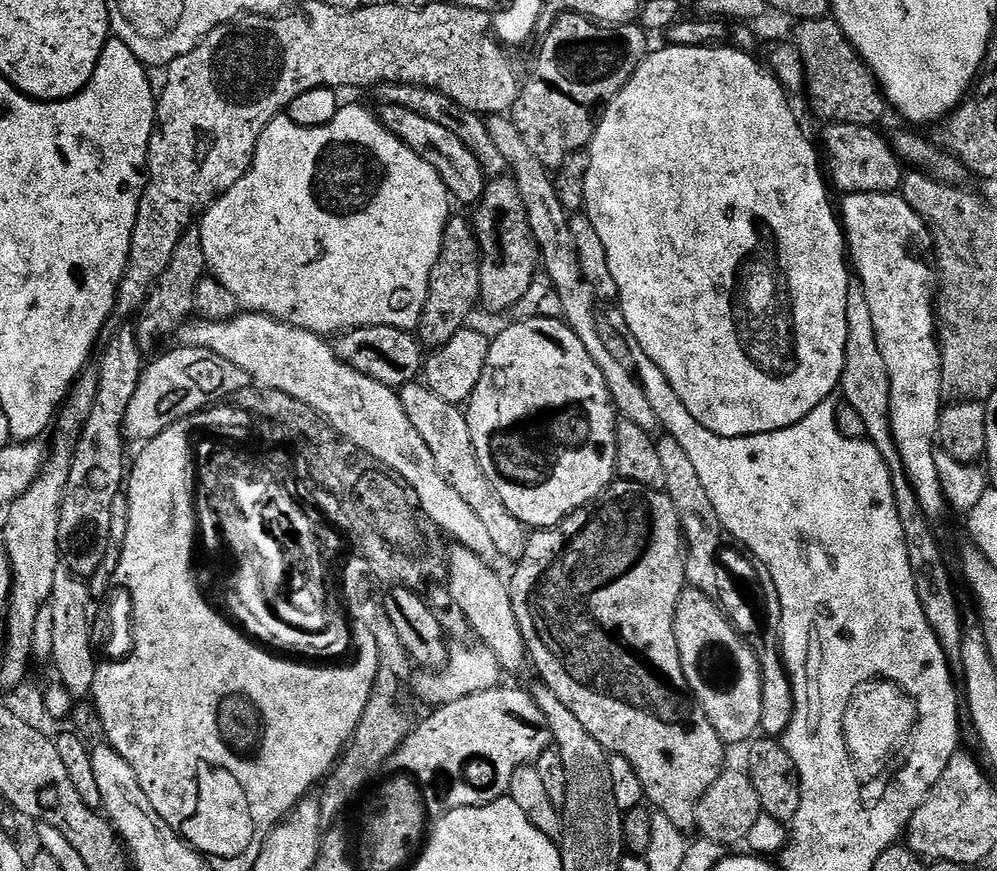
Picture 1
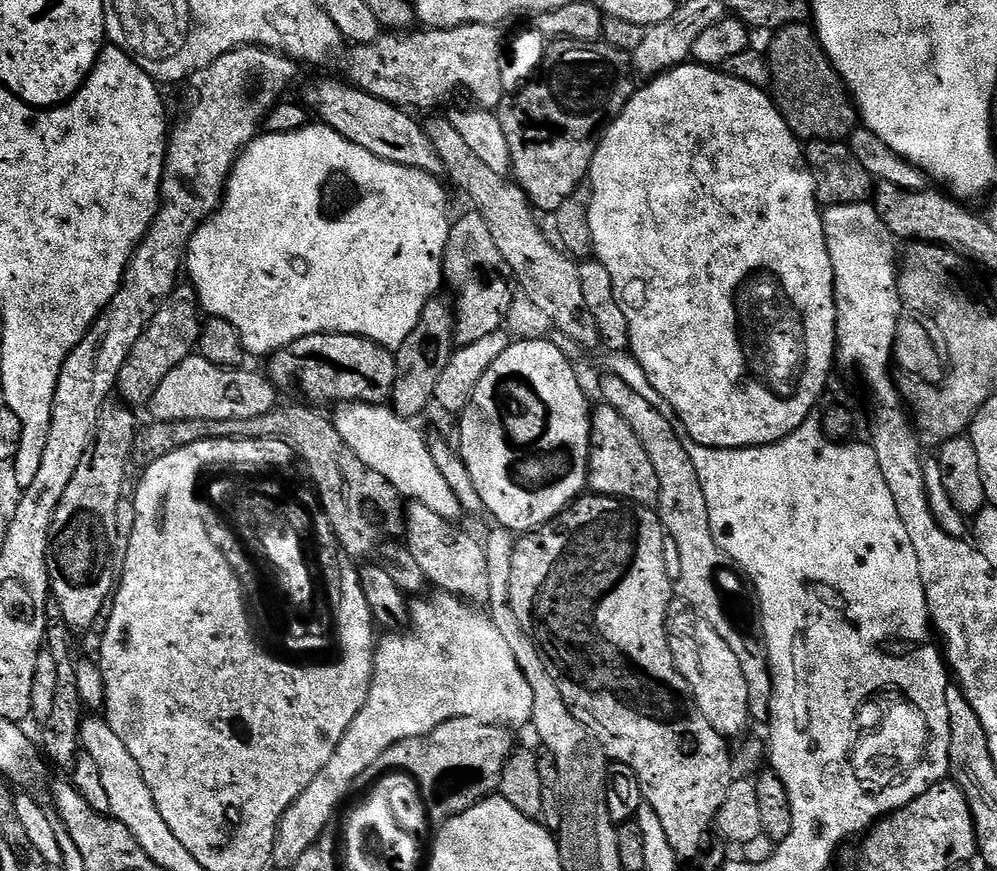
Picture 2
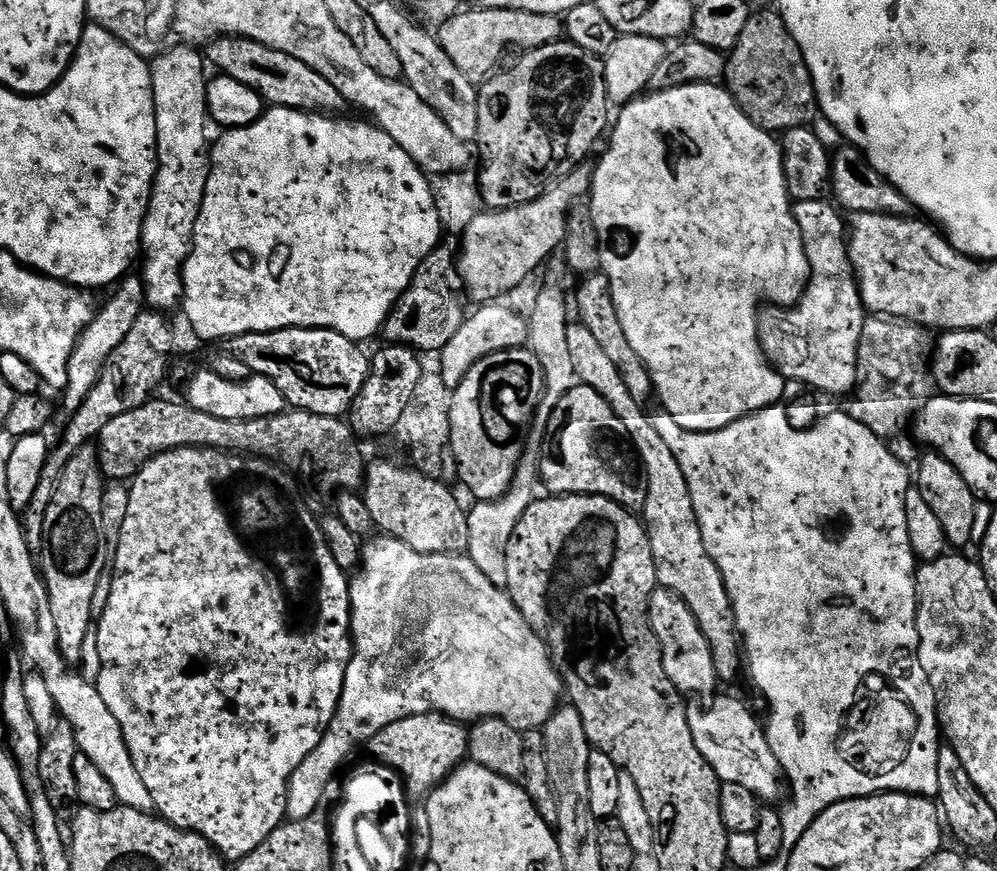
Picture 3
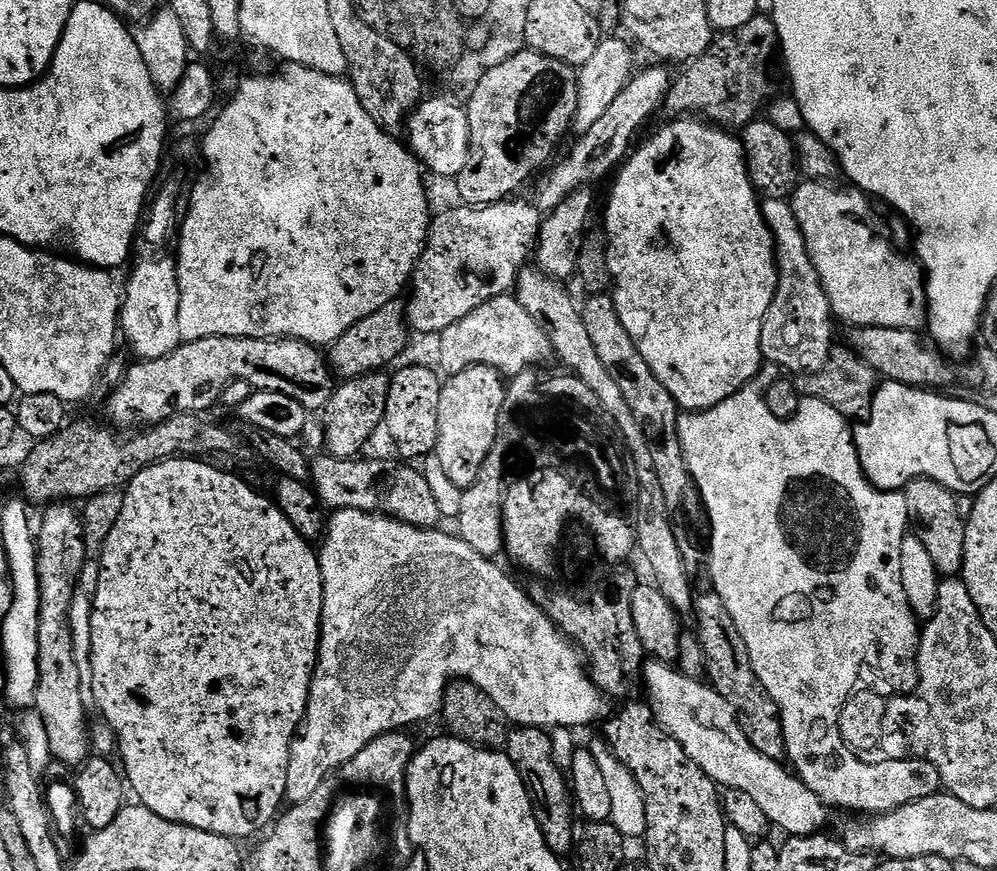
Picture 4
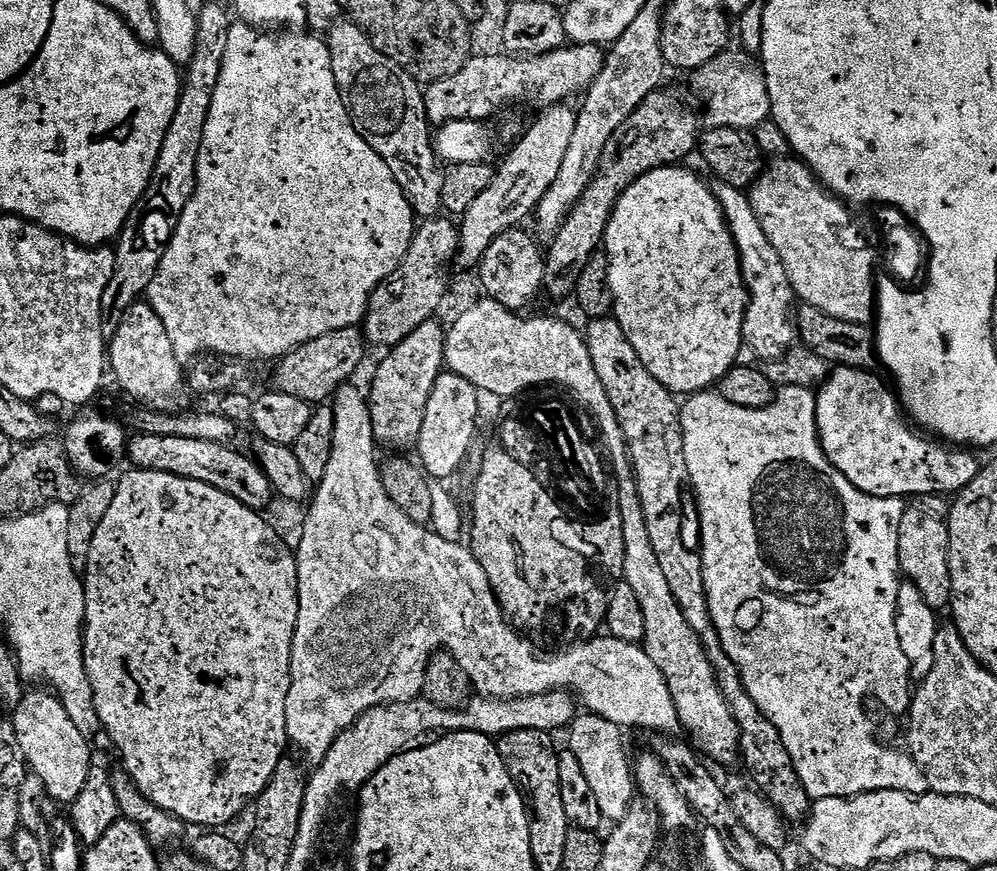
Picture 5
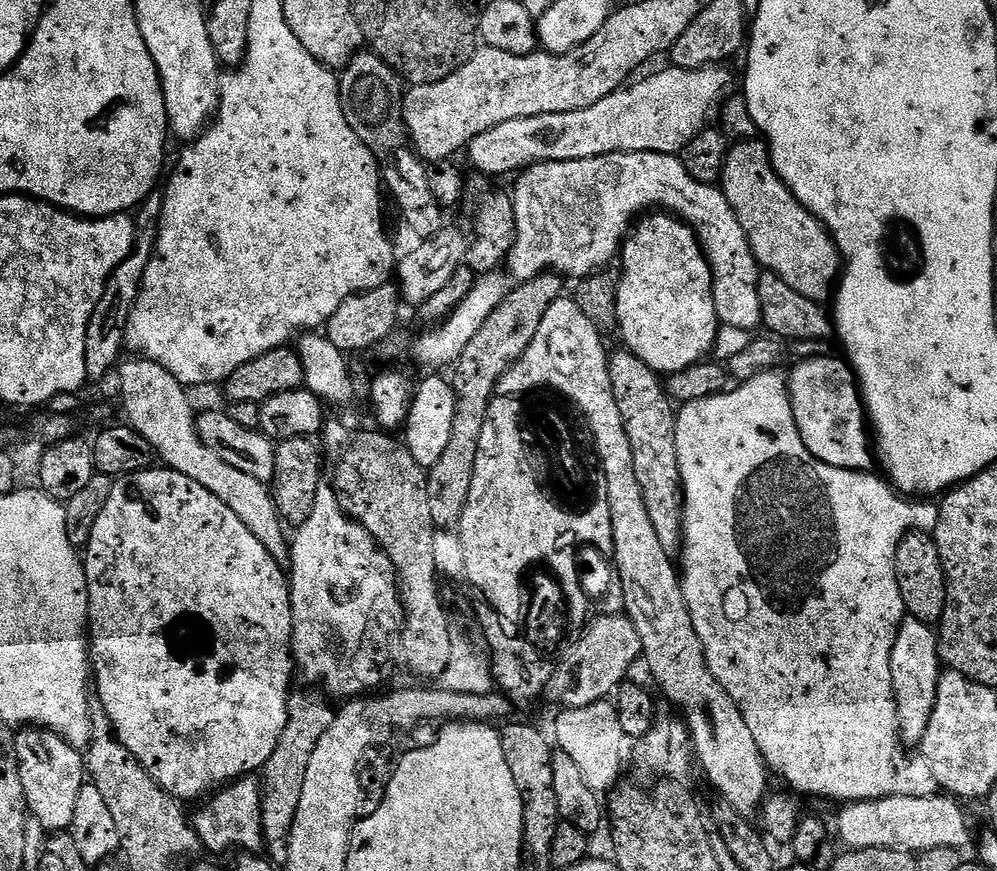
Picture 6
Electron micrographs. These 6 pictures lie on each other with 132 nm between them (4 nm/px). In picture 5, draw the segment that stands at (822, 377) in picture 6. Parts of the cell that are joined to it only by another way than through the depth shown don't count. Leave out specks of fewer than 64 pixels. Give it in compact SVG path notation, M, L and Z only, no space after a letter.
M836 366L829 371L827 380L816 392L816 421L820 431L820 444L828 460L839 472L846 474L855 488L880 500L891 496L909 498L908 496L944 496L947 492L963 492L979 474L981 461L976 461L971 456L973 453L963 447L949 446L917 430L906 415L897 393L889 385L888 389L876 374L872 370Z

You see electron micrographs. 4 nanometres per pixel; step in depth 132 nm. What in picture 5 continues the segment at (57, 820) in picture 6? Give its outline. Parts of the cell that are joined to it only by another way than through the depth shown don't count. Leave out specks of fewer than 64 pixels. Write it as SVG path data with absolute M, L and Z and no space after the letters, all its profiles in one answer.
M25 691L20 705L11 713L10 719L16 737L20 740L20 749L26 753L26 760L46 782L46 790L57 805L70 806L82 794L86 778L94 767L89 737L78 730L74 718L69 714L63 699L55 691Z

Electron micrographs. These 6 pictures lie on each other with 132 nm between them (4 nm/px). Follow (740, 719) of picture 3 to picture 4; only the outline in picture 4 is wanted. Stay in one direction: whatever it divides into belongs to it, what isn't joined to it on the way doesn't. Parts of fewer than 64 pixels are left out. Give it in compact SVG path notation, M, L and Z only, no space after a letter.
M649 659L642 669L642 684L648 691L646 703L652 709L653 716L656 717L656 723L667 730L676 741L686 750L686 754L692 759L700 769L709 776L714 783L721 789L733 788L742 790L745 794L751 794L757 800L759 808L766 813L769 825L781 828L782 831L788 832L789 837L793 836L814 836L821 831L820 828L828 820L829 805L810 790L800 781L800 777L795 771L789 770L781 761L766 758L754 746L750 746L750 738L742 730L738 718L734 714L734 709L730 707L730 702L722 698L712 689L711 684L695 676L687 676L681 672L679 667L664 664L661 660Z

